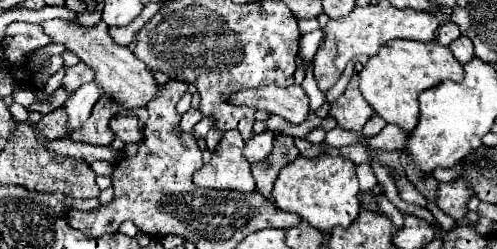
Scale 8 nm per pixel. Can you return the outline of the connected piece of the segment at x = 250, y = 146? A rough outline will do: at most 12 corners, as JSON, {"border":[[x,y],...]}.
{"border":[[272,131],[246,141],[244,157],[262,163],[272,153]]}

